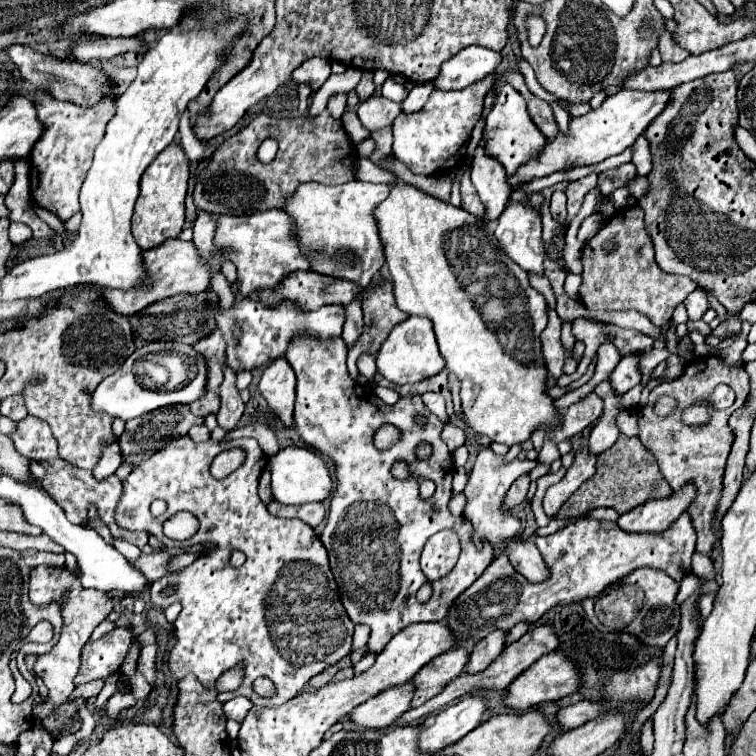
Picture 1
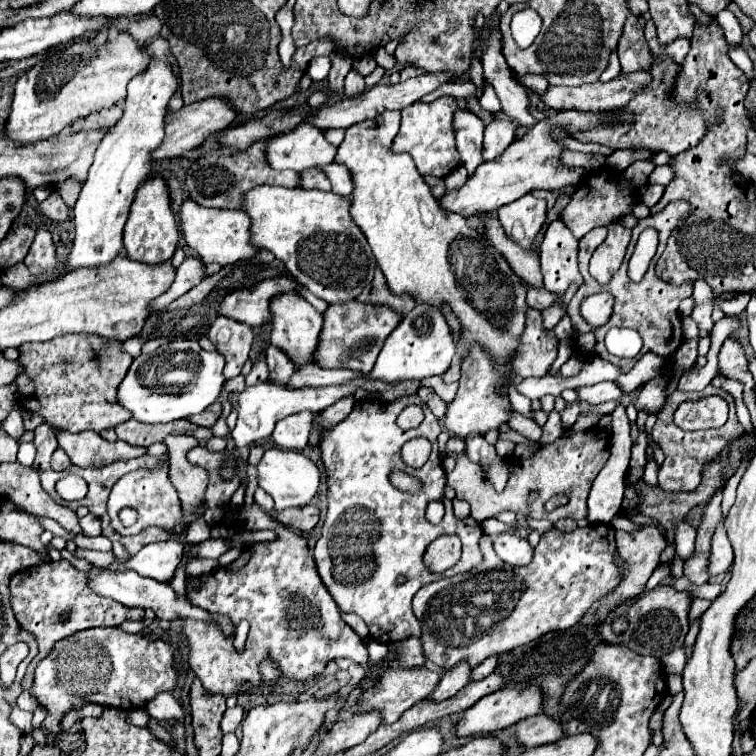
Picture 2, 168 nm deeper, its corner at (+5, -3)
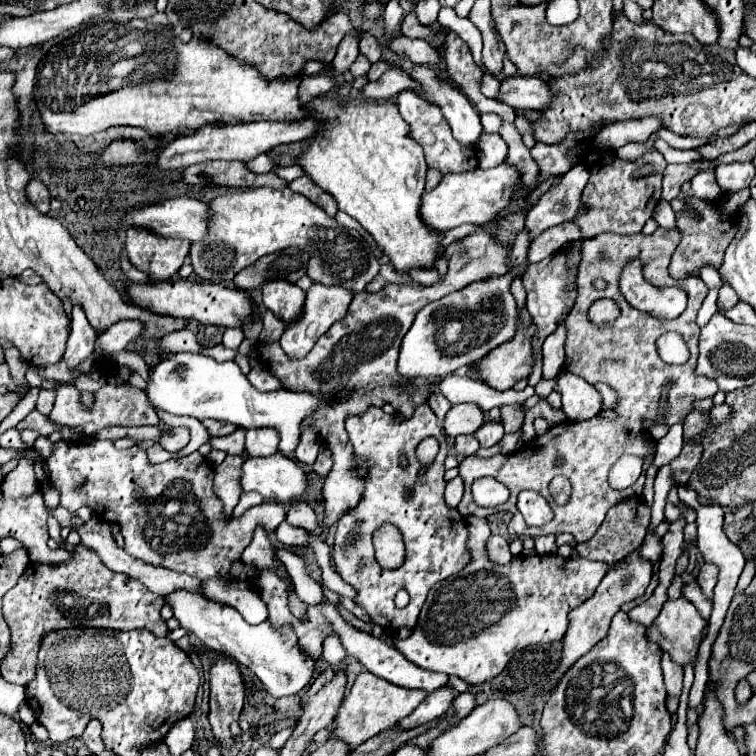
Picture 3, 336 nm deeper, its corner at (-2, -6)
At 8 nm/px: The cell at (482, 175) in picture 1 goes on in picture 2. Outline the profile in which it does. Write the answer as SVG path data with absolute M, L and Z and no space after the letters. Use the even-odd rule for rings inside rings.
M457 109L453 117L453 129L455 129L455 145L457 151L461 153L461 163L471 175L483 163L481 143L483 143L485 125L471 111Z

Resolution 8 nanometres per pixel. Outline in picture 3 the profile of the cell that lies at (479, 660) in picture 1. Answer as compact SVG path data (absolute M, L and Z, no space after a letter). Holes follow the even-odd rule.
M450 684L434 690L430 696L424 698L424 702L402 722L398 722L400 728L412 728L418 724L426 724L442 714L446 714L446 710L452 706L454 700L454 688Z

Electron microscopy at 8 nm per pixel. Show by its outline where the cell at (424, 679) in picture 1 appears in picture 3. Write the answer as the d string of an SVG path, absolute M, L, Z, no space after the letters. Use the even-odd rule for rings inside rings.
M362 672L354 686L350 688L350 694L342 700L340 712L336 716L336 730L334 730L334 738L342 738L348 742L350 750L354 750L358 744L366 742L368 738L380 734L382 730L388 730L392 726L396 726L396 722L400 722L402 718L410 716L416 706L426 698L428 692L422 690L412 690L412 688L402 688L396 684L390 684L384 678L378 678L370 672Z

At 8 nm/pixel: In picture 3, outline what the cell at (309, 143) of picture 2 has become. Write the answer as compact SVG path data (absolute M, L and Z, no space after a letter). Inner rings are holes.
M262 154L262 156L258 156L256 160L250 160L250 162L246 162L246 166L252 170L252 172L274 172L276 168L278 168L278 164L276 164L276 158L272 156L272 154Z

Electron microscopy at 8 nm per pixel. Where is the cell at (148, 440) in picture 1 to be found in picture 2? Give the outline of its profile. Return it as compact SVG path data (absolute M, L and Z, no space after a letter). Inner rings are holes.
M129 419L121 425L117 425L115 433L121 441L127 441L129 445L139 445L139 447L149 447L157 441L163 441L171 433L187 433L187 435L193 435L197 441L207 441L213 437L211 429L197 427L187 419L179 419L173 423L165 423L165 425L161 425L161 423L147 425L147 423L139 423L135 419Z

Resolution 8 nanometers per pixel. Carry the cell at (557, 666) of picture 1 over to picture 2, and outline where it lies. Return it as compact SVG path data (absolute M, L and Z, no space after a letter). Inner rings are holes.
M537 687L529 689L499 689L475 703L475 707L469 707L461 719L455 725L455 737L473 737L473 735L489 735L499 729L505 729L509 725L515 725L521 719L527 719L531 715L541 713L541 691Z

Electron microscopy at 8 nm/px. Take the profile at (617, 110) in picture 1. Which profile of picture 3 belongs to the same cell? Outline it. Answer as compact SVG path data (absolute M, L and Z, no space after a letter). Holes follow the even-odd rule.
M502 162L500 166L494 166L490 170L476 168L466 174L450 174L442 178L438 188L422 194L422 218L440 232L446 232L462 224L480 226L486 224L488 220L496 220L512 204L514 192L520 186L522 186L522 174L510 162Z

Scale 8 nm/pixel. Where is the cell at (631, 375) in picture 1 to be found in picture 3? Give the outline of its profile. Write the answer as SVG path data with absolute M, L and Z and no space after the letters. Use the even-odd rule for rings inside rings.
M560 372L556 390L562 394L562 410L574 422L594 418L602 410L602 396L600 392L570 372Z

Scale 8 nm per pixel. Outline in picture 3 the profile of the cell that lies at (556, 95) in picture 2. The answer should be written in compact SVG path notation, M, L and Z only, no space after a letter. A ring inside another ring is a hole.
M512 76L502 80L498 100L510 104L512 108L546 110L554 100L554 90L550 90L550 84L546 80L534 76Z

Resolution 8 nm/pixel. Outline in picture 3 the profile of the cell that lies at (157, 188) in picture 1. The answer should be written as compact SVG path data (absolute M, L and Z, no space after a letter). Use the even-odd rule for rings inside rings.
M130 226L126 232L126 254L128 260L154 282L168 280L176 274L190 250L188 240L166 238L146 228Z

